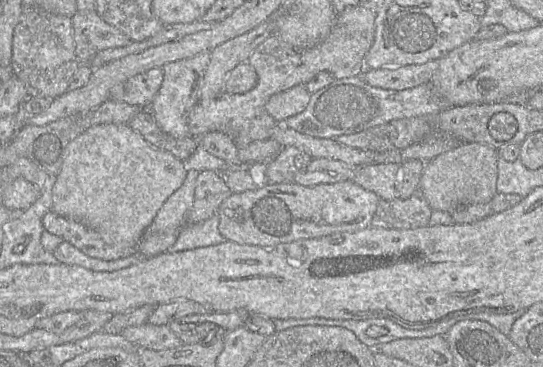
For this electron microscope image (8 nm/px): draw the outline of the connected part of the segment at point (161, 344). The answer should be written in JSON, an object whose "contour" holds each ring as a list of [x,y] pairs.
{"contour":[[[144,323],[125,328],[120,333],[132,344],[150,350],[165,350],[183,345],[182,340],[168,325]]]}

